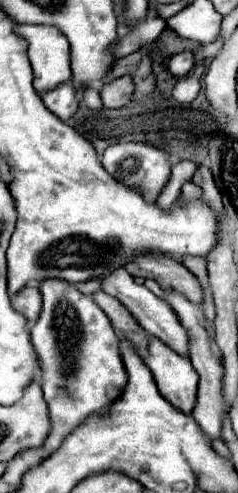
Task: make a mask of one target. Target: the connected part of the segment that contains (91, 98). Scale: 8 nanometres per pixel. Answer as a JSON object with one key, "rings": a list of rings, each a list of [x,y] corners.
{"rings":[[[85,86],[81,90],[81,100],[85,102],[85,105],[92,110],[101,110],[103,108],[102,100],[99,92],[93,88],[93,86]]]}

